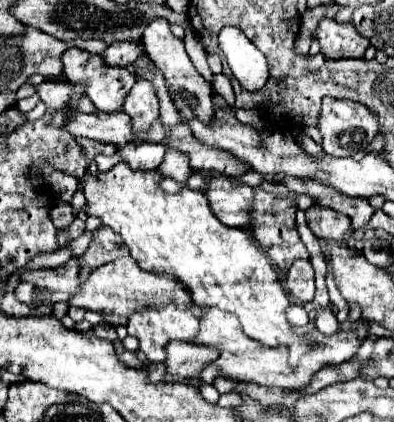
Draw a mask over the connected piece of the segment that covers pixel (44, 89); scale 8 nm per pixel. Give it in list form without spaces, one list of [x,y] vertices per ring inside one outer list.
[[[42,82],[36,88],[38,96],[42,98],[42,102],[48,108],[54,110],[62,110],[70,104],[70,96],[72,96],[72,84],[68,82]]]

